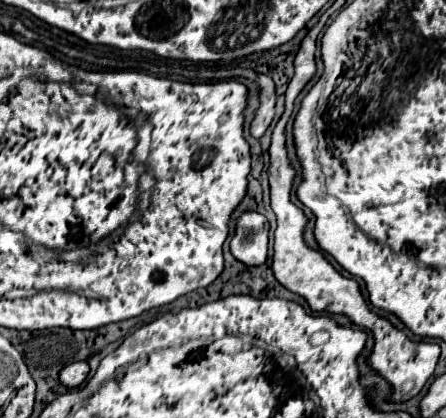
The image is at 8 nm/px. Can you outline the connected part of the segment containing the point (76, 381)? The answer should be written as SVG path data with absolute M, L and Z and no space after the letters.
M75 362L61 372L61 382L67 388L79 388L87 380L87 376L89 376L89 364L87 362Z

